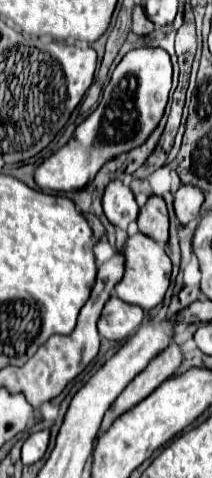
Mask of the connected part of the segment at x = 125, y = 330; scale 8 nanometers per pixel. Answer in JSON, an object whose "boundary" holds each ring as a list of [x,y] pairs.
{"boundary":[[[112,295],[98,321],[98,331],[104,339],[120,343],[126,337],[130,337],[134,329],[138,329],[138,325],[142,323],[142,317],[144,317],[144,311],[140,311],[140,307],[124,303],[116,295]]]}

